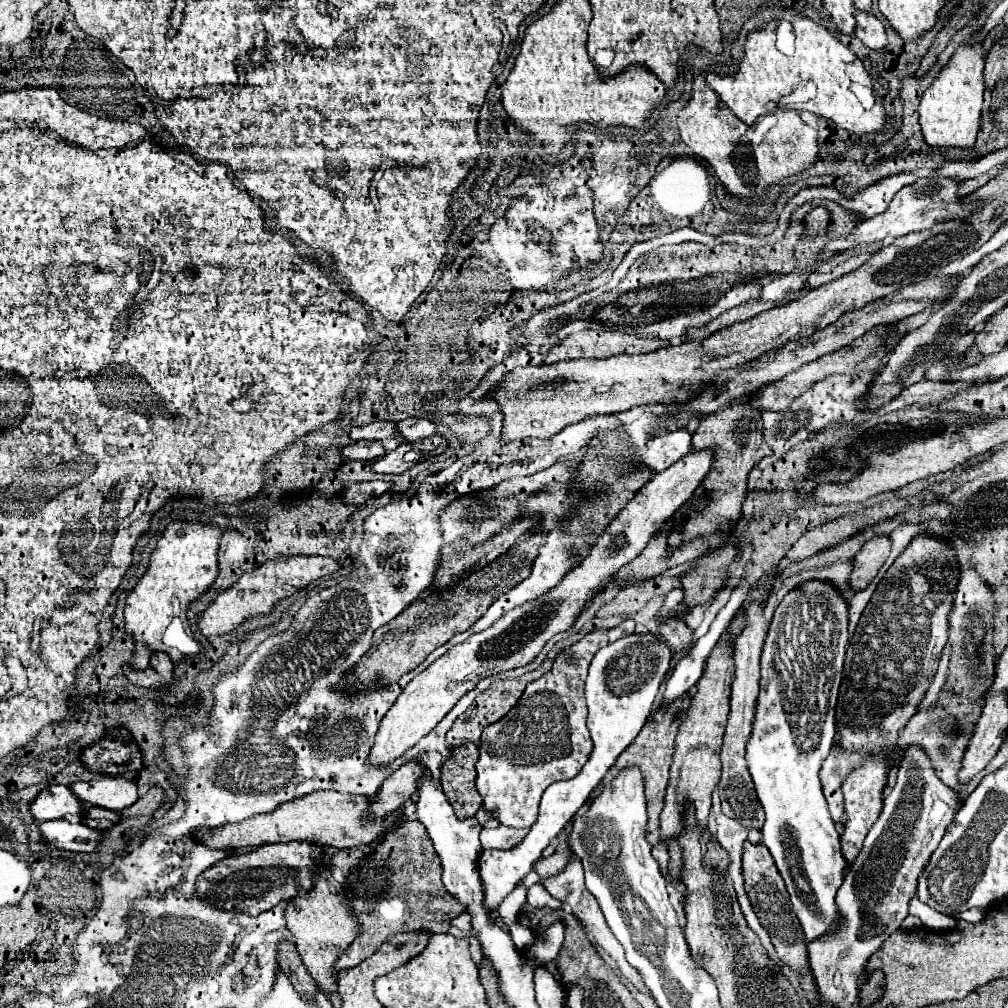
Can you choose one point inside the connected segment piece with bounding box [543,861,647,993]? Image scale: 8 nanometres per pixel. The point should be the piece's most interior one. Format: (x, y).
(568, 885)

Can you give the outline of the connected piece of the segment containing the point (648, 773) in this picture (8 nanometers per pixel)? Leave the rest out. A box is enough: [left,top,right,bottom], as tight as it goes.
[609,695,689,845]

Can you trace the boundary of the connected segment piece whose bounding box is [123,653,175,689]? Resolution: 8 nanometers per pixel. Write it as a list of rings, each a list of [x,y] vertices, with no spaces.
[[[155,653],[155,657],[151,657],[151,665],[147,671],[133,671],[131,665],[125,665],[123,671],[131,683],[141,685],[141,687],[161,689],[161,687],[175,681],[173,661],[165,653]]]

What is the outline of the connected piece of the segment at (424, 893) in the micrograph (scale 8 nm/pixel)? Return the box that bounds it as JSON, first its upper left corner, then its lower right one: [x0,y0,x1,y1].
[335,821,463,971]

